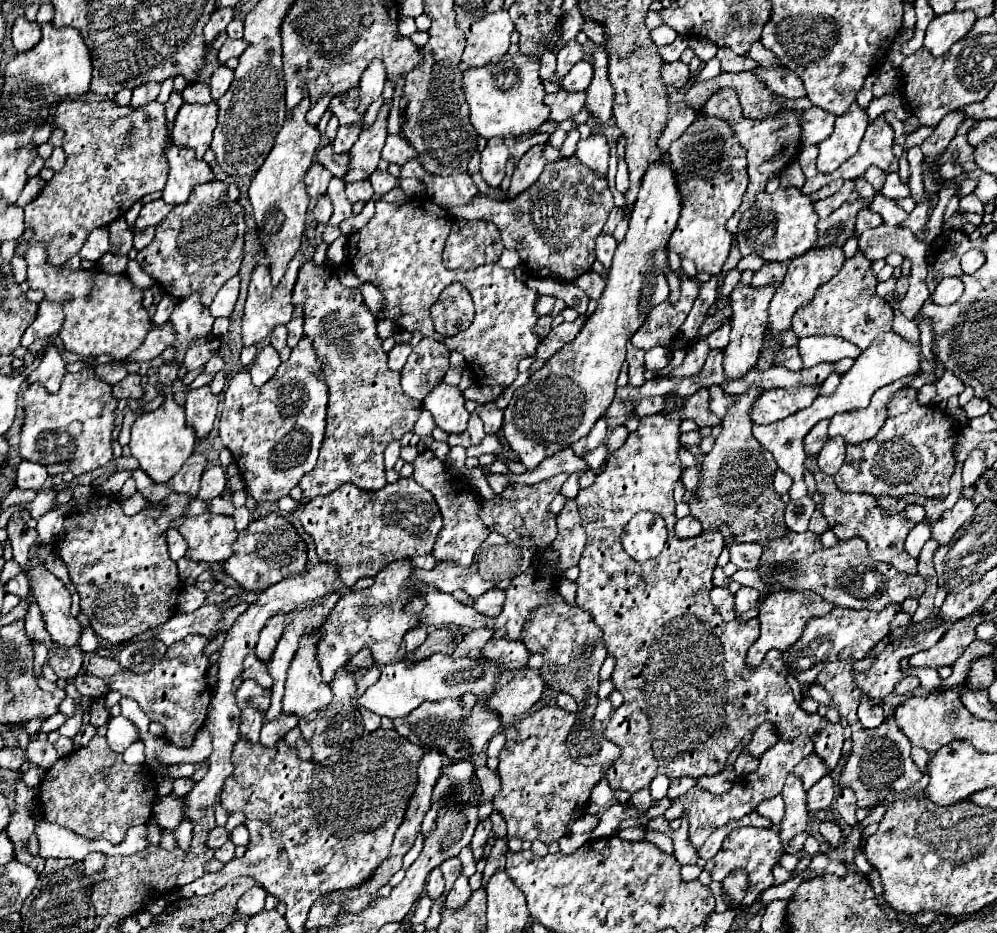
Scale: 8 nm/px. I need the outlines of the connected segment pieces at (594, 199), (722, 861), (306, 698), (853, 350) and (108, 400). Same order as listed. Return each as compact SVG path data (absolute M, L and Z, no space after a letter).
M576 156L570 158L558 158L556 162L550 162L544 166L544 172L540 178L522 194L518 194L512 200L496 202L492 198L480 198L474 196L468 204L456 206L450 210L454 220L492 220L500 234L506 248L512 248L520 254L522 266L532 270L538 278L552 278L552 280L566 280L574 282L580 274L588 272L596 260L594 256L594 240L602 232L602 226L614 208L614 196L608 188L608 182L602 174L596 170L590 170L584 166Z
M754 828L754 834L728 834L722 842L722 848L714 856L714 870L712 870L712 880L722 882L730 872L744 868L744 870L760 870L762 868L762 892L774 884L772 878L772 866L778 862L780 856L780 840L778 834L768 830L768 828Z
M310 630L308 634L304 634L304 638L300 640L300 648L298 648L298 652L296 652L296 658L292 660L292 664L290 664L290 668L288 668L286 692L284 692L284 698L282 698L282 712L284 712L284 714L294 714L294 716L298 716L300 720L314 716L316 712L324 710L324 708L332 702L332 690L330 690L328 684L322 682L318 662L314 660L316 640L318 640L316 630Z
M806 336L798 342L802 366L810 368L818 362L838 362L842 358L856 358L860 350L840 336Z
M84 370L78 374L66 374L58 394L50 394L40 384L30 384L22 396L24 422L20 428L20 458L30 462L40 462L46 466L50 476L72 472L74 476L92 472L112 460L112 430L114 430L114 410L116 400L112 398L112 386L98 380L94 370Z

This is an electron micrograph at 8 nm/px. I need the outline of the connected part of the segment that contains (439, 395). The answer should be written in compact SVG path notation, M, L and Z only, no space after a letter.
M440 384L424 400L424 408L432 412L436 426L448 434L462 434L466 430L470 412L464 408L464 396L456 386Z

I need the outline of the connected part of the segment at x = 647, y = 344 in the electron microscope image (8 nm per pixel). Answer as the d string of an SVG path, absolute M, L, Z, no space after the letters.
M684 272L680 276L680 280L682 280L680 300L676 304L662 302L656 308L652 308L644 326L640 326L640 330L636 330L636 334L630 340L634 346L644 348L644 350L650 350L654 346L670 348L670 344L678 332L678 326L686 320L686 316L694 304L694 298L696 298L698 286L700 286L698 280L690 280Z

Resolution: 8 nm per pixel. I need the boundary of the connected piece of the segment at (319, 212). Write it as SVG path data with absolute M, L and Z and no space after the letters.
M324 194L324 196L318 198L312 214L314 214L314 220L320 222L320 224L326 224L330 220L330 216L332 216L332 202L330 202L328 194Z

